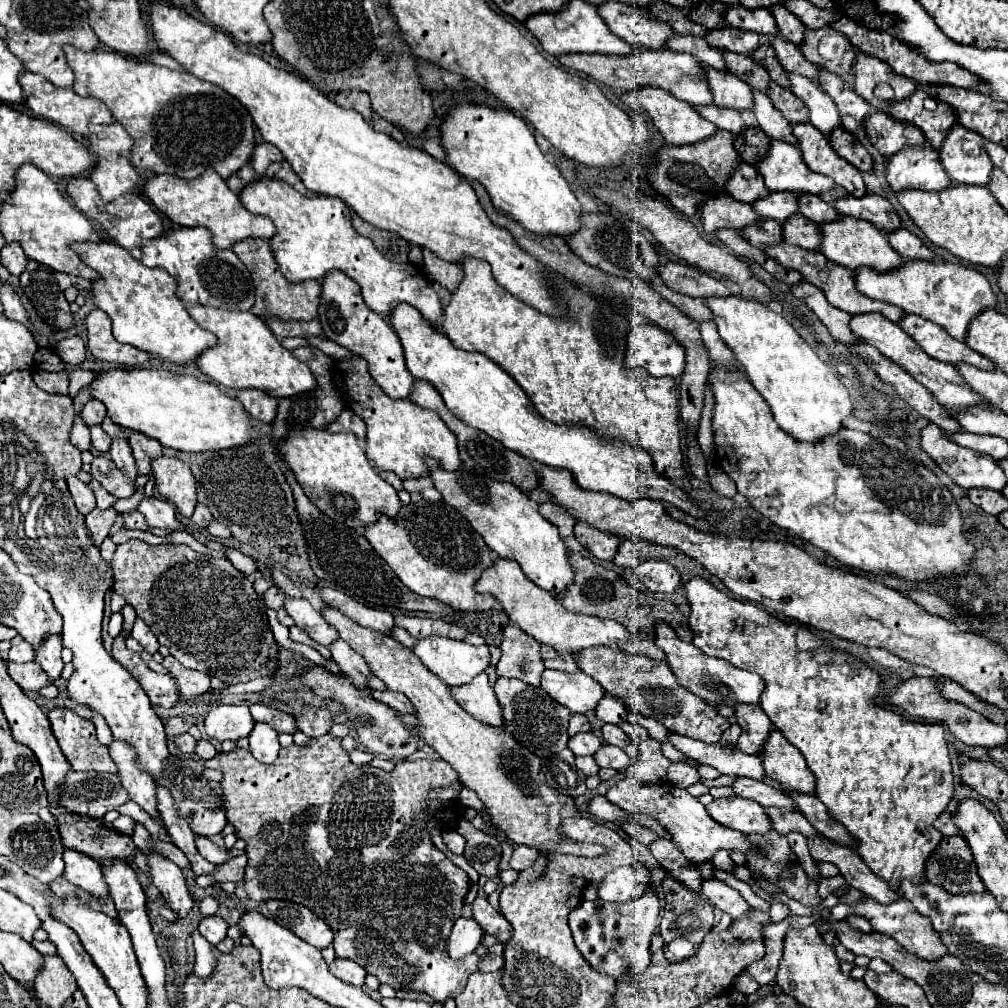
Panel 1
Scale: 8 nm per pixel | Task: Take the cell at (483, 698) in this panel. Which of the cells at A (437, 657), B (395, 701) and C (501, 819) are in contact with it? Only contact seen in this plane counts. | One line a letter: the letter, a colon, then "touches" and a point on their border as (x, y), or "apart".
A: touches (468, 682)
B: apart
C: touches (468, 712)

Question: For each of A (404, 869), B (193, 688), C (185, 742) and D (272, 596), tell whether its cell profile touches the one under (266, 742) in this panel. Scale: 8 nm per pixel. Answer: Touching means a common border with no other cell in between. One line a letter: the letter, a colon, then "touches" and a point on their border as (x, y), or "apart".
A: touches (260, 760)
B: apart
C: apart
D: apart

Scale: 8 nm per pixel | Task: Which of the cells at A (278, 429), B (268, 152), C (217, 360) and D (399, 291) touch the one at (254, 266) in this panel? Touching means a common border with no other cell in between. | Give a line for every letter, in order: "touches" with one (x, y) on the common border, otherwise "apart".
A: apart
B: apart
C: touches (256, 314)
D: touches (283, 273)

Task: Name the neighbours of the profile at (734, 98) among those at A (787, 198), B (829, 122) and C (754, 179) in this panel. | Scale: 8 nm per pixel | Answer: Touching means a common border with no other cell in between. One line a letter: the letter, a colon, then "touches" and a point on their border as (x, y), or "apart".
A: apart
B: apart
C: apart

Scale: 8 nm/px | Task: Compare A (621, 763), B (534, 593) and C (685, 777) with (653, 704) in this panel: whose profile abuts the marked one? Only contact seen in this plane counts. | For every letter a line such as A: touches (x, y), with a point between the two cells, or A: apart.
A: apart
B: touches (595, 647)
C: apart

